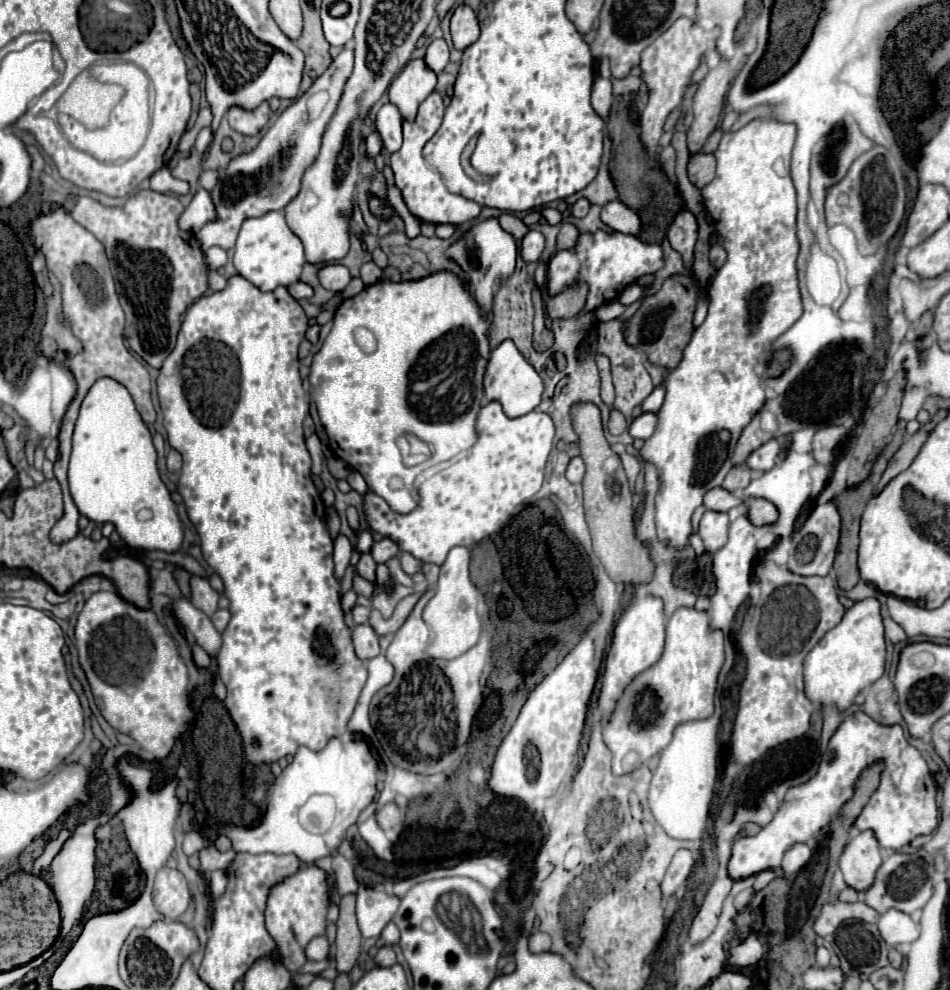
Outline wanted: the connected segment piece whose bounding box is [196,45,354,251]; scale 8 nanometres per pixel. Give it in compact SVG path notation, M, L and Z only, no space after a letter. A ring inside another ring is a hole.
M346 45L342 53L326 69L326 73L322 73L302 97L298 97L290 107L286 107L274 119L274 123L264 133L262 141L250 153L236 155L228 163L228 167L220 173L218 183L212 189L216 219L208 221L196 235L204 251L212 245L218 245L222 249L232 249L244 219L258 217L274 209L284 209L298 195L302 185L302 175L320 153L324 129L338 107L352 65L354 65L354 53L352 47Z

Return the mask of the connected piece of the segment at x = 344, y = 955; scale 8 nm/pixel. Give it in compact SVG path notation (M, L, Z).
M348 893L340 899L340 917L338 917L338 935L336 935L336 969L340 973L350 973L354 967L360 945L362 945L362 933L358 929L356 921L356 895Z

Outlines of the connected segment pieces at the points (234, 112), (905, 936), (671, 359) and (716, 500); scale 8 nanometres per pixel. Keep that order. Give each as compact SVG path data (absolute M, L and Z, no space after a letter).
M262 103L254 111L232 107L228 111L228 121L242 135L258 135L268 125L270 115L272 115L272 109L268 103Z
M898 909L886 911L880 917L878 927L882 931L882 939L886 939L886 943L890 947L896 947L896 945L902 945L902 943L912 943L920 935L918 923L910 915L902 913Z
M674 275L664 281L662 289L654 295L646 295L642 307L626 323L626 341L638 347L646 357L664 369L674 369L682 357L682 347L692 335L692 317L696 309L698 285L692 277Z
M714 487L704 495L704 507L712 511L728 511L738 505L738 497L722 487Z

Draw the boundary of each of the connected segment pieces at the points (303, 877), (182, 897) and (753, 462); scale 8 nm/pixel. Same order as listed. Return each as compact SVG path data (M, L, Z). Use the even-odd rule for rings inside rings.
M310 865L310 867L300 867L294 875L284 877L280 883L272 885L268 903L266 903L266 929L274 937L278 945L278 955L280 963L288 971L300 971L302 965L308 961L306 959L306 945L320 935L326 935L326 915L332 905L332 887L328 881L328 871Z
M164 867L156 875L154 905L166 919L178 919L190 905L190 889L178 869Z
M770 439L768 443L760 445L750 453L750 457L746 459L746 465L754 471L770 471L776 463L778 453L780 453L780 445L776 443L776 439Z

